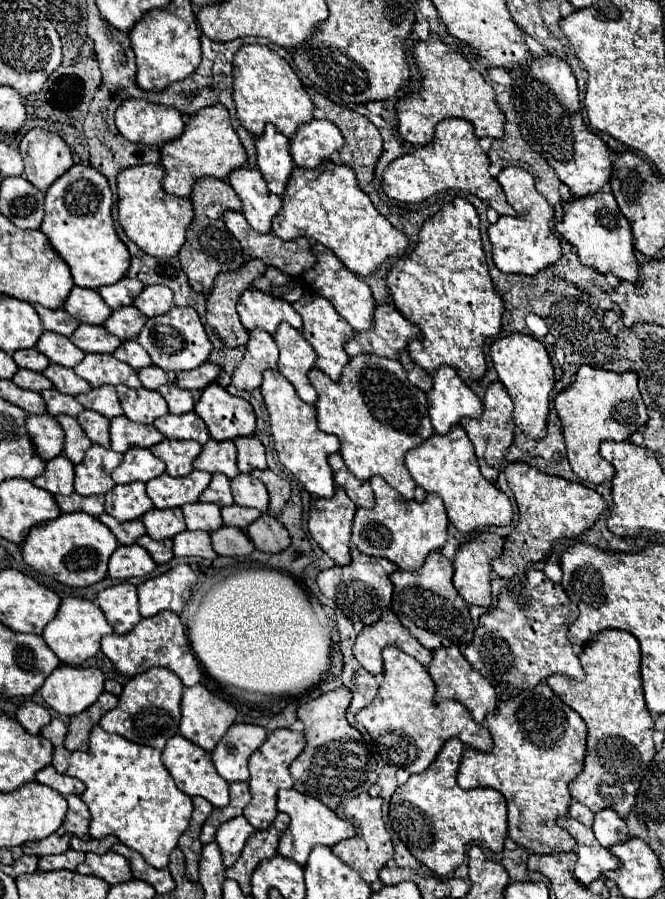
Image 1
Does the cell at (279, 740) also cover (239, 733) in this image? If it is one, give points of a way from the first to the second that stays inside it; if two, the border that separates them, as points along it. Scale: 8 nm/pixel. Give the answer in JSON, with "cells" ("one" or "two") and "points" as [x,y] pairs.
{"cells":"two","points":[[248,782],[250,780],[250,755],[252,755],[254,751],[257,751],[264,744],[264,741],[266,741],[267,739],[267,734]]}

